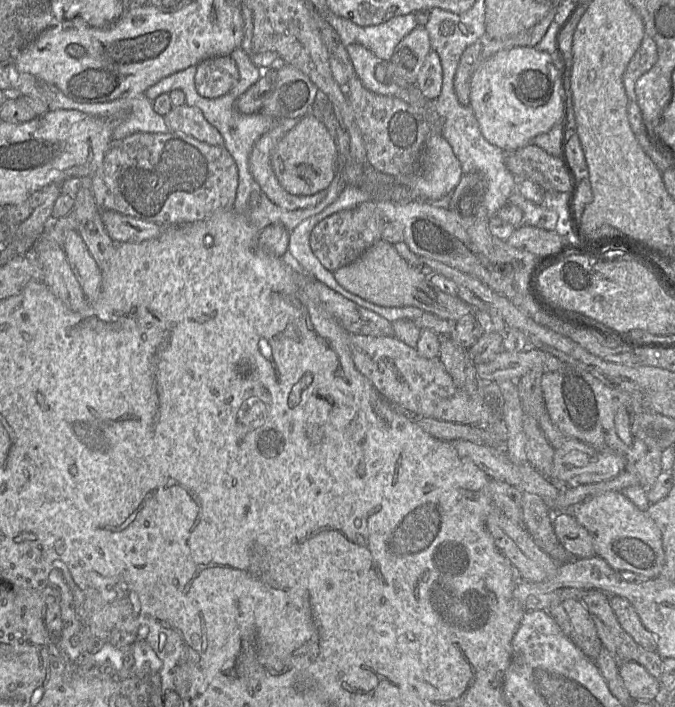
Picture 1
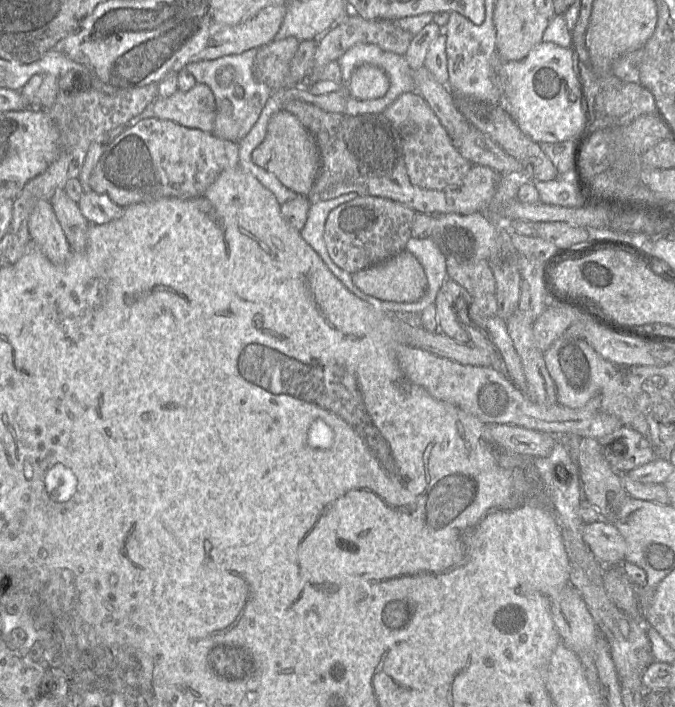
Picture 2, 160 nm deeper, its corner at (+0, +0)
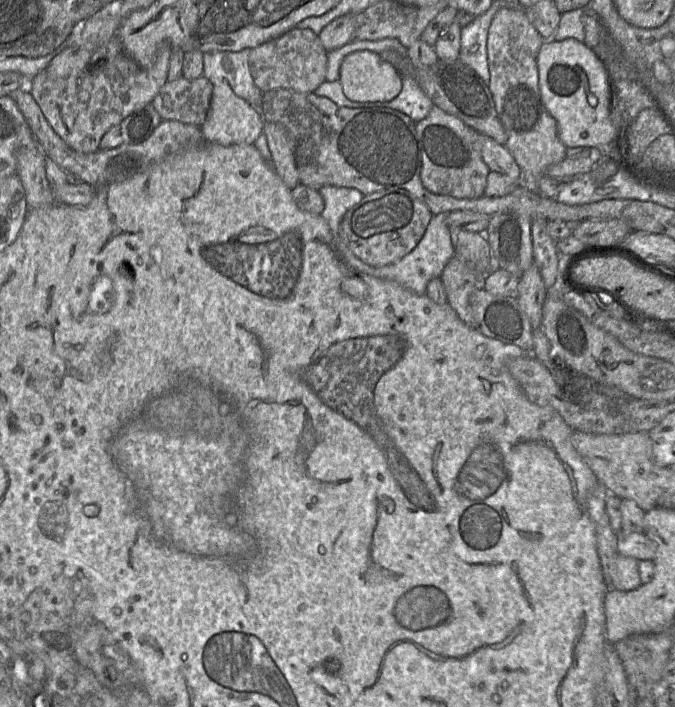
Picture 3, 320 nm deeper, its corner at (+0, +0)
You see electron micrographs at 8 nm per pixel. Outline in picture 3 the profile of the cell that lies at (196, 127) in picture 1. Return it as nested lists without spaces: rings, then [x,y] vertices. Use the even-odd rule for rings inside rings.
[[[205,76],[167,81],[152,101],[163,120],[201,126],[208,114],[213,83]]]

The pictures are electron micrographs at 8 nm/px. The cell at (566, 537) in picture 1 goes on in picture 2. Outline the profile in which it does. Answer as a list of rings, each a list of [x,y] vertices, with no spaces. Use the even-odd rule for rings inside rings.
[[[600,520],[584,524],[583,540],[595,558],[604,566],[619,566],[625,561],[626,541],[612,524]]]

